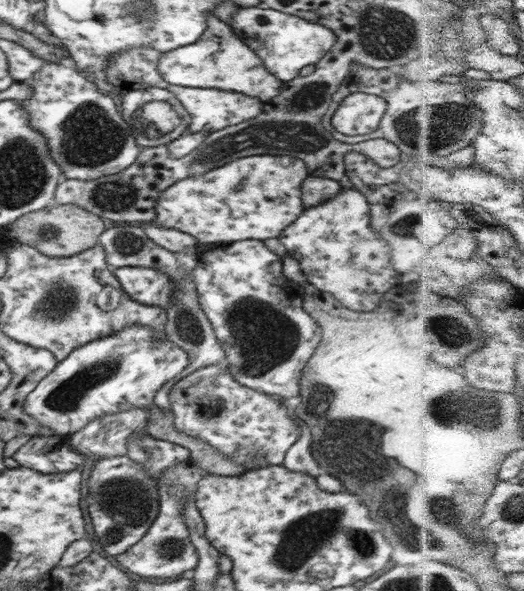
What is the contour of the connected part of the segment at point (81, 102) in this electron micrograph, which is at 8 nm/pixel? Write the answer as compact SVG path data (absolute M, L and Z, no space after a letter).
M46 63L30 79L24 80L31 87L31 96L22 100L21 106L26 110L29 124L45 138L50 155L62 170L63 179L90 181L114 175L134 163L139 156L141 146L132 136L132 126L116 110L114 100L96 87L91 79L86 78L70 64Z

